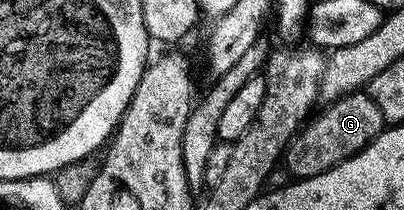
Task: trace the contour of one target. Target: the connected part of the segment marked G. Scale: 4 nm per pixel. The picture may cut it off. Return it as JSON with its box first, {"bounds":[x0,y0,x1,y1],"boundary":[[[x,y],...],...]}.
{"bounds":[282,91,386,178],"boundary":[[[364,91],[349,93],[347,97],[337,97],[324,108],[328,109],[322,110],[320,114],[317,112],[297,132],[282,158],[283,164],[288,164],[289,171],[293,173],[293,178],[313,177],[341,165],[348,157],[366,148],[386,125],[382,111],[378,111],[376,104]]]}

